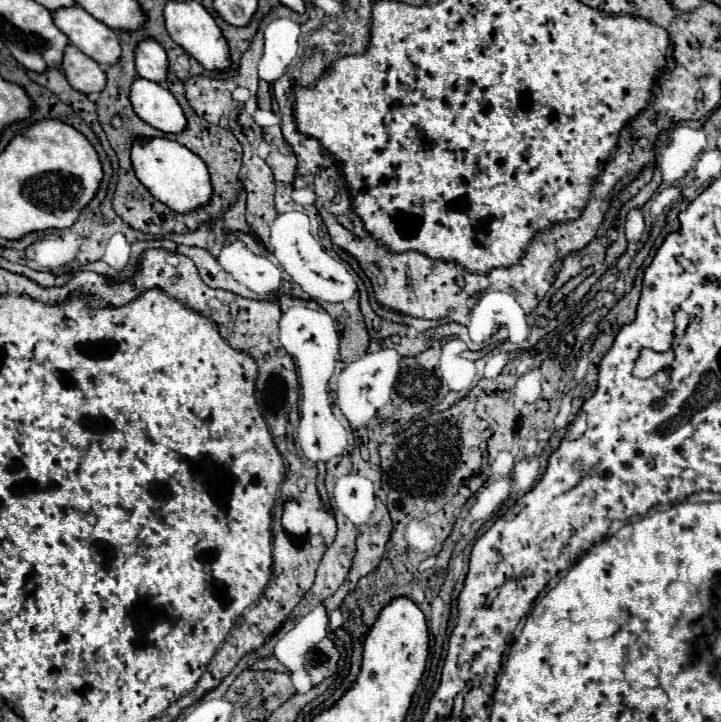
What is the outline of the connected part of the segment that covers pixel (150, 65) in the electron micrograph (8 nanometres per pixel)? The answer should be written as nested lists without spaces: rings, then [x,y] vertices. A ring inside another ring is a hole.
[[[157,41],[139,43],[135,49],[135,67],[139,77],[153,83],[165,83],[169,71],[169,59],[165,49]]]

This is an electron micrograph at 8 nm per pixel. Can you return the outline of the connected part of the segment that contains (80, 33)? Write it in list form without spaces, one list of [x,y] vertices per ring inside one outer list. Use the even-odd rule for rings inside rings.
[[[79,5],[53,11],[53,19],[77,49],[95,59],[99,65],[115,65],[121,59],[117,33]]]

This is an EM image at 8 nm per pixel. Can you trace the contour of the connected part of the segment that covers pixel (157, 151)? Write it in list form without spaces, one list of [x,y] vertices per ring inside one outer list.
[[[165,137],[155,139],[141,139],[141,143],[133,145],[133,169],[141,183],[151,191],[155,199],[165,203],[175,213],[191,213],[195,209],[205,207],[213,197],[211,177],[207,165],[193,155],[187,147],[179,145],[177,141],[169,141]]]

